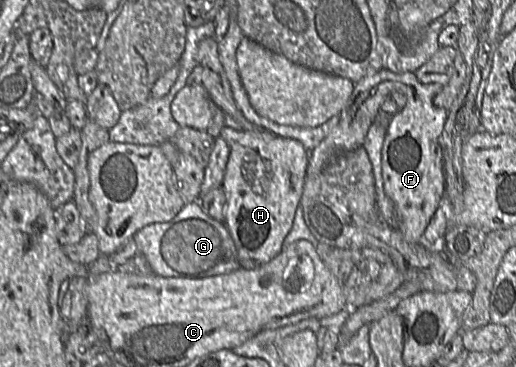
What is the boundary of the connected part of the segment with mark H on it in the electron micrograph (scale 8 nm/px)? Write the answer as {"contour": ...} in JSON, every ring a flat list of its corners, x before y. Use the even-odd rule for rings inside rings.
{"contour":[[224,125,220,136,230,147,222,183,227,200,224,223,235,243,241,267,258,268,271,261,284,247,284,239,292,228,296,210,300,206,310,152,298,140,280,137,269,131,238,131]]}

